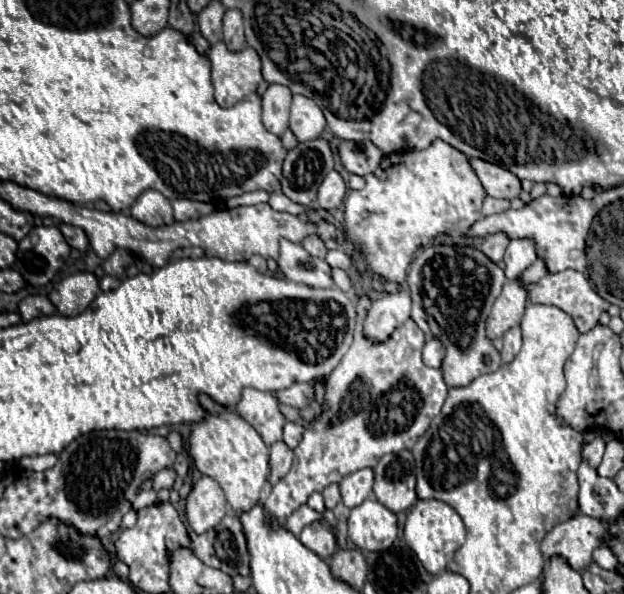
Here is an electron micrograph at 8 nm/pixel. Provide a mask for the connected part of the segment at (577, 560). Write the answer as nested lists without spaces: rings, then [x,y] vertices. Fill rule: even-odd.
[[[578,513],[546,533],[542,553],[546,559],[562,555],[574,569],[582,571],[592,561],[592,551],[600,547],[604,533],[606,525],[600,519]]]

